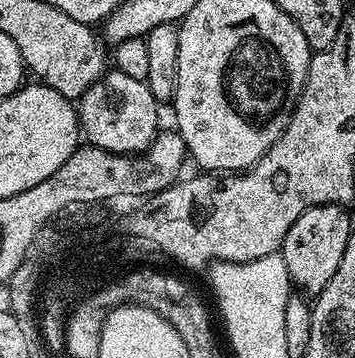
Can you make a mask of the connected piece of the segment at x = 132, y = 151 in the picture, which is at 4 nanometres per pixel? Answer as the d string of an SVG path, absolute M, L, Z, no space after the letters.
M115 69L105 70L103 77L78 101L78 127L84 130L84 135L89 144L94 147L101 147L107 151L113 151L116 155L137 156L148 150L148 146L156 140L160 123L161 108L156 102L156 98L150 93L147 83L134 81L134 77L126 77L126 73Z

